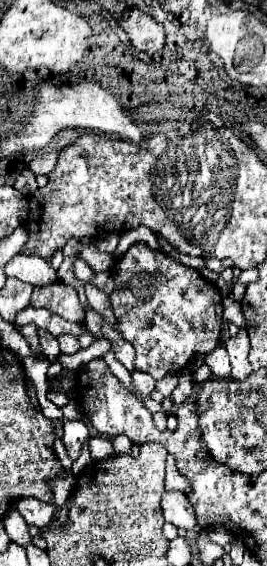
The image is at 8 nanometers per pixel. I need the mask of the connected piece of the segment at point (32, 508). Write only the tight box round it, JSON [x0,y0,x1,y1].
[17,497,55,527]

